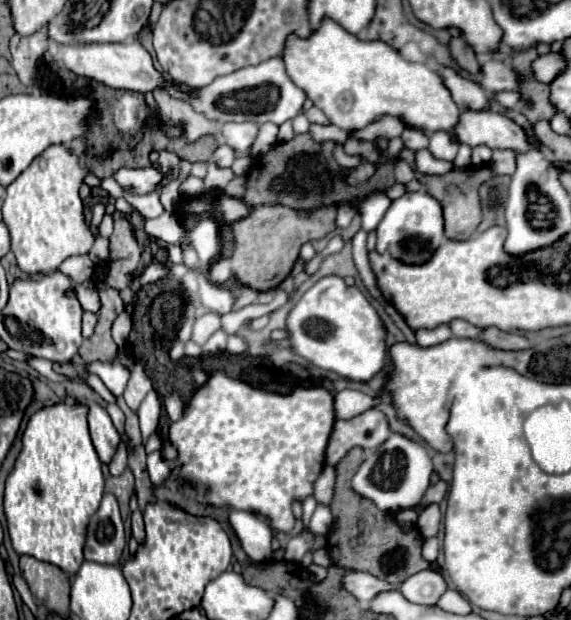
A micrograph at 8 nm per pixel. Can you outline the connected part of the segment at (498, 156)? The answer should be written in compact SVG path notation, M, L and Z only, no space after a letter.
M493 150L493 158L491 158L493 172L511 176L515 172L515 158L517 154L513 150Z

